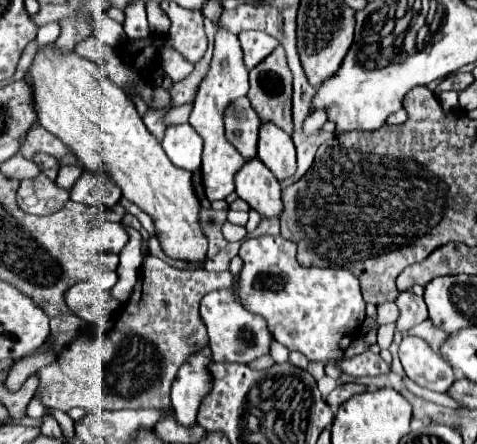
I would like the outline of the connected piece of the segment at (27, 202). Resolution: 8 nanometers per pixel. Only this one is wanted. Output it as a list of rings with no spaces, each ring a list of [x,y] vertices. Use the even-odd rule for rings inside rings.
[[[39,173],[35,179],[25,179],[17,191],[17,203],[25,213],[51,215],[69,201],[69,191],[57,187],[51,179]]]

